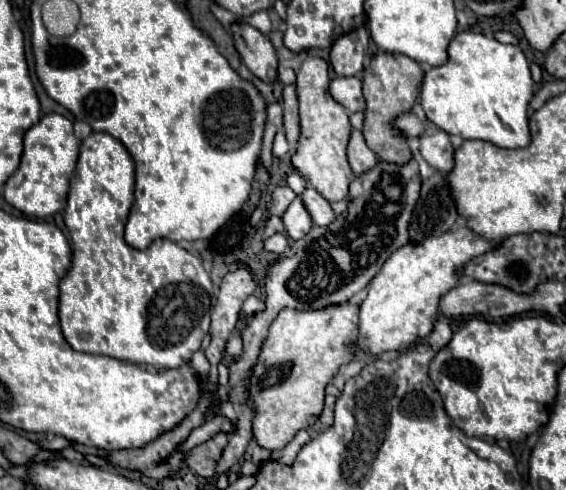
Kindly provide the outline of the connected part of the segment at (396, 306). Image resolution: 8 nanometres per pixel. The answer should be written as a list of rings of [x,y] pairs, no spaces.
[[[466,226],[450,230],[442,236],[430,236],[430,240],[424,240],[422,244],[406,244],[390,254],[390,258],[384,262],[384,266],[378,270],[378,274],[370,280],[368,292],[362,298],[358,306],[358,348],[378,356],[382,352],[404,352],[412,344],[418,344],[430,334],[432,328],[432,314],[438,312],[438,300],[442,294],[446,294],[450,288],[458,282],[458,270],[474,256],[480,256],[482,252],[494,248],[494,244],[474,236]]]

